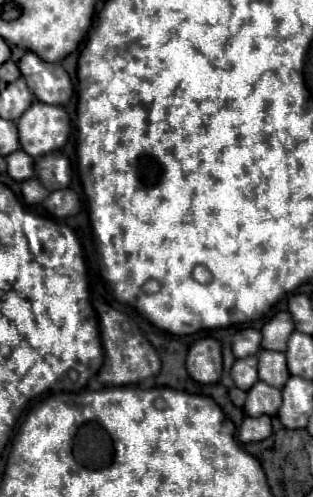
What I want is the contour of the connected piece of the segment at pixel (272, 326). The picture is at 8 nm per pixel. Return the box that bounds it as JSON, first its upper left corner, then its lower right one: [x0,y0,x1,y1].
[262,312,294,352]

